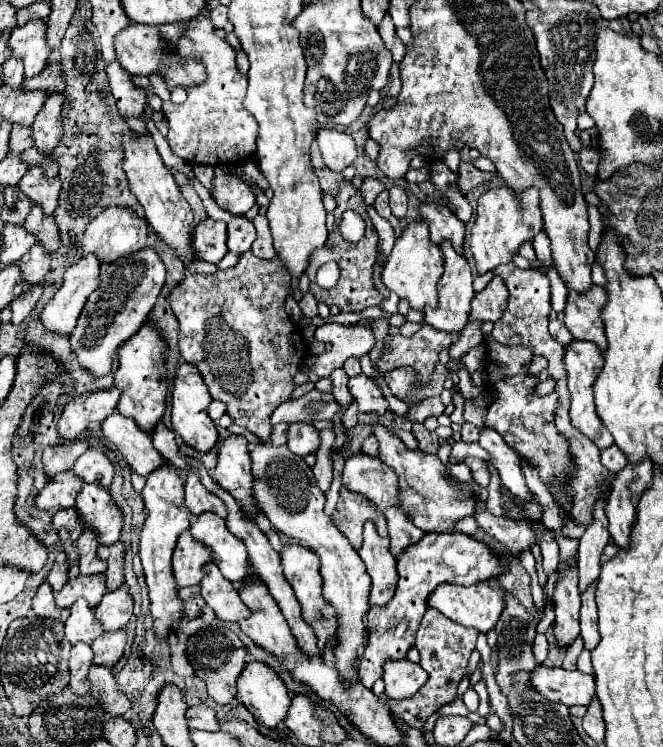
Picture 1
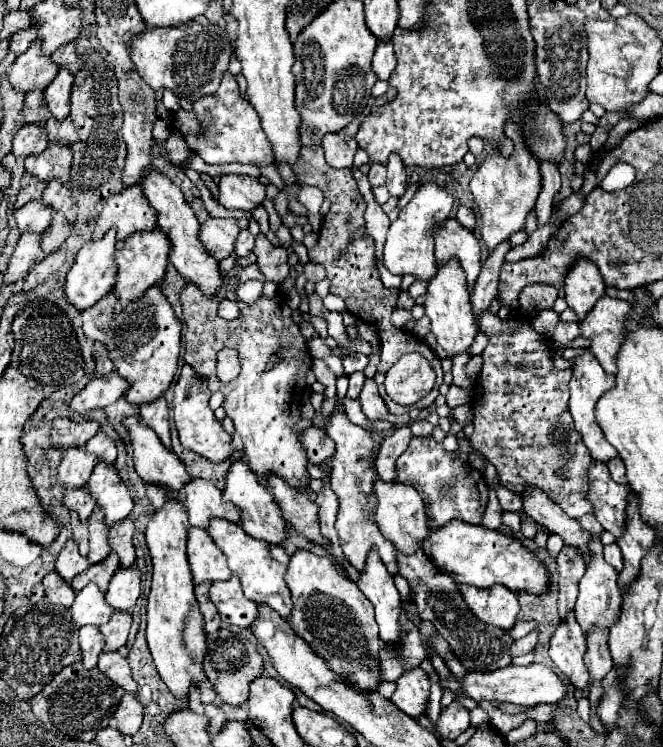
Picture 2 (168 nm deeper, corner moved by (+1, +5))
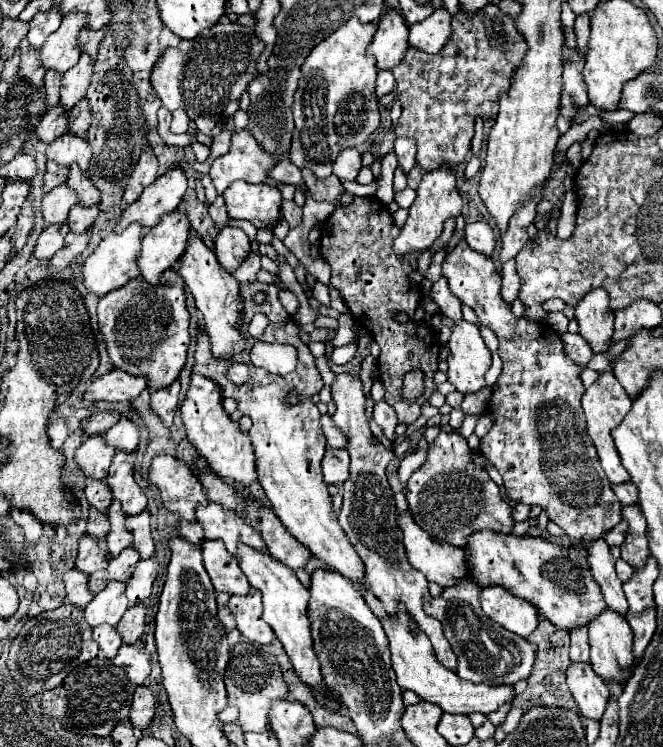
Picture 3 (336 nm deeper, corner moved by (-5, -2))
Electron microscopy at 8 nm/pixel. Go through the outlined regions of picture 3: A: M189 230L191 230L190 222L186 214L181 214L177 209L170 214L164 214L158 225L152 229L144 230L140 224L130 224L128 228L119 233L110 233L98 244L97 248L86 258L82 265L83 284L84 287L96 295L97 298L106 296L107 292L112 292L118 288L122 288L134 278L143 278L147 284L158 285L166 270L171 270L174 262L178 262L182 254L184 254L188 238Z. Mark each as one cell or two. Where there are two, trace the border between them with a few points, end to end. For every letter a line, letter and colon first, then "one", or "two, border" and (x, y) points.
A: two, border (144, 230), (141, 233), (140, 248), (136, 259), (141, 276)

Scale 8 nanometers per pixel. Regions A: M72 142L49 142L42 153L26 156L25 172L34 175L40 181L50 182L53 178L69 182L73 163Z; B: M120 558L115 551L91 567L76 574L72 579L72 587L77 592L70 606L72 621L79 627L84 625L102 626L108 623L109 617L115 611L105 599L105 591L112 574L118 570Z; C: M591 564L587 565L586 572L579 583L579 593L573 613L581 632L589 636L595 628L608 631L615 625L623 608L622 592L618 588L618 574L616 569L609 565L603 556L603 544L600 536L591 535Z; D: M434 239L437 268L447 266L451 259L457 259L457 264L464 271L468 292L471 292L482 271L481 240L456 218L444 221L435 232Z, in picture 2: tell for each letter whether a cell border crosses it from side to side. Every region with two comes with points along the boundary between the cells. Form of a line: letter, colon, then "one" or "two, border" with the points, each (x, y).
A: one
B: two, border (77, 592), (88, 582), (95, 583), (104, 592)
C: one
D: one

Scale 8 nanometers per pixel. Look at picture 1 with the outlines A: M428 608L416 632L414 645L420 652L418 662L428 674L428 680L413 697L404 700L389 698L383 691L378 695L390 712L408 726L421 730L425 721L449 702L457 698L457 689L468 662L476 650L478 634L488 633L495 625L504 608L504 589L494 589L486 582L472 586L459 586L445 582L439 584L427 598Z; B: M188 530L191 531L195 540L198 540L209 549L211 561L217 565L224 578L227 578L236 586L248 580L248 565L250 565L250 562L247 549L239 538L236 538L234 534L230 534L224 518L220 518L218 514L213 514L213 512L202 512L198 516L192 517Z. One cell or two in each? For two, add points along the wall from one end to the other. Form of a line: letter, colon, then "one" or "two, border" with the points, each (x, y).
A: two, border (428, 607), (435, 607), (446, 617), (465, 626), (473, 627), (479, 632)
B: one

